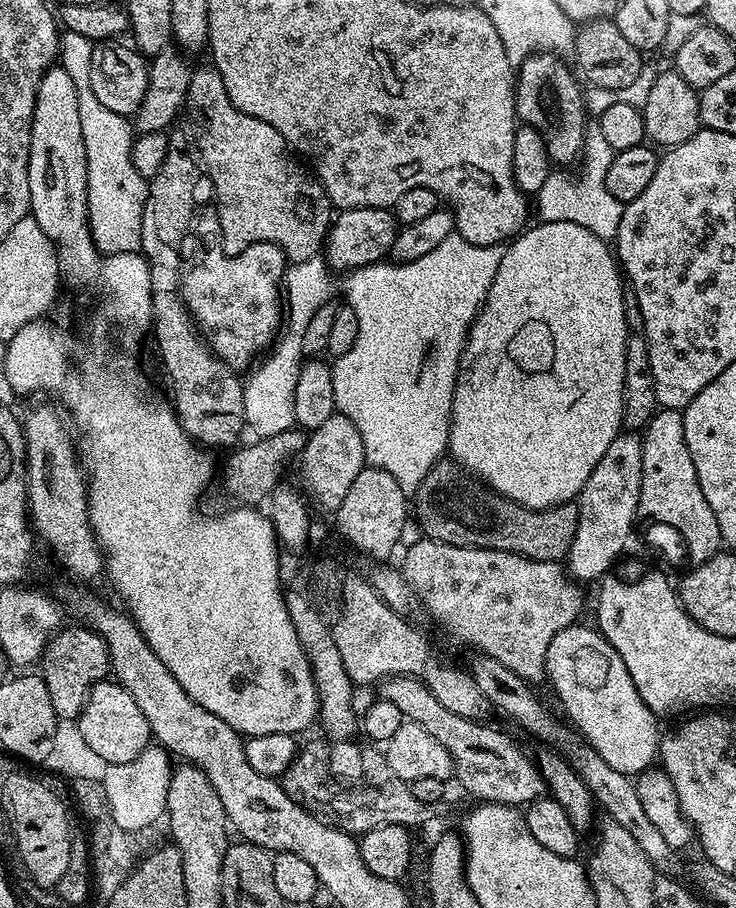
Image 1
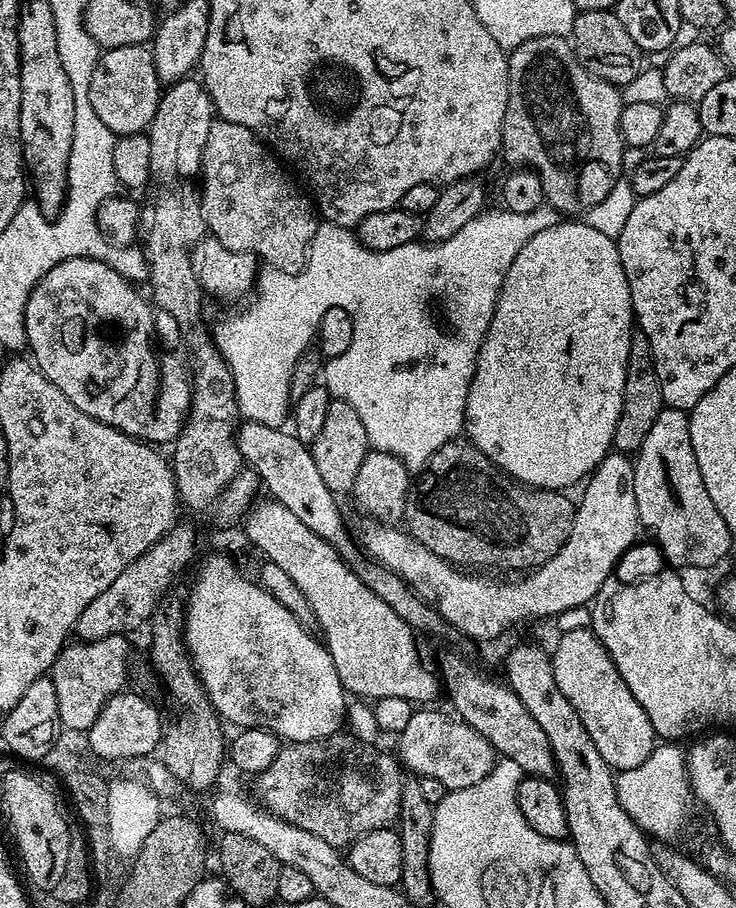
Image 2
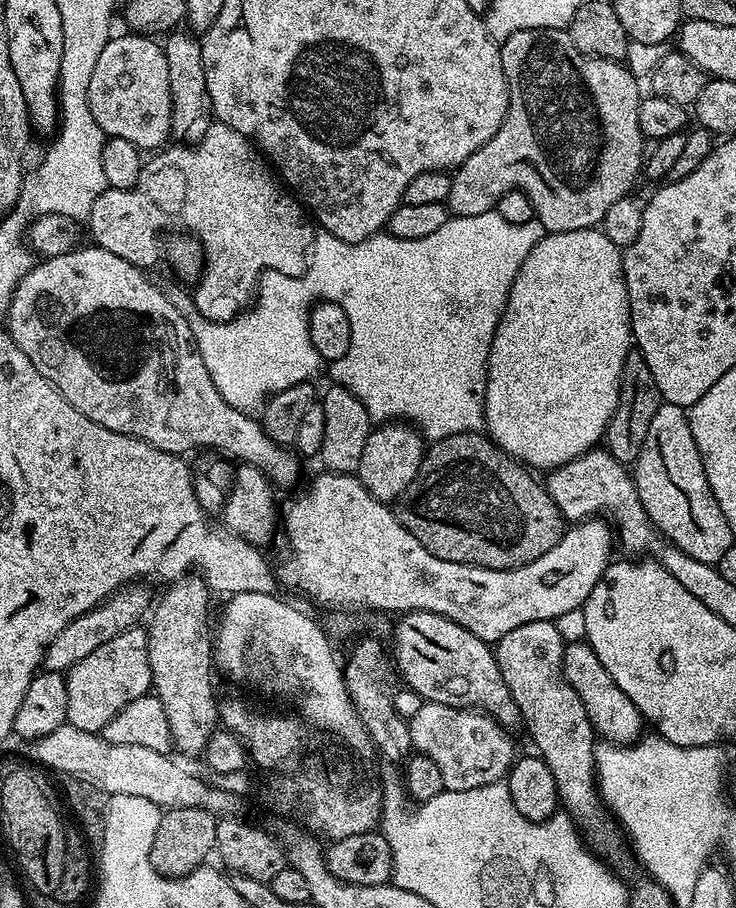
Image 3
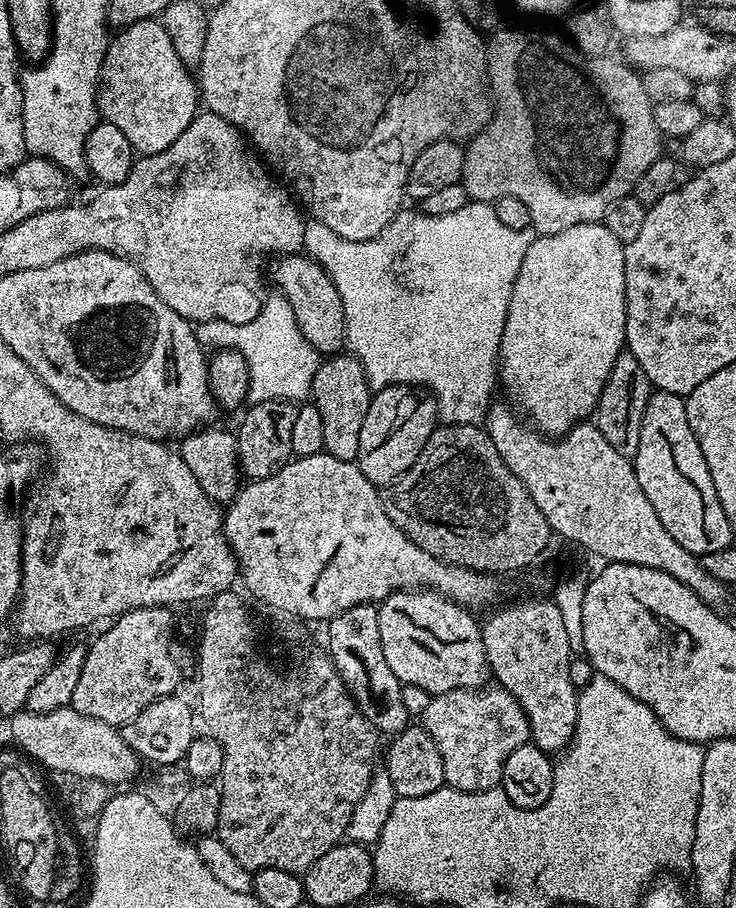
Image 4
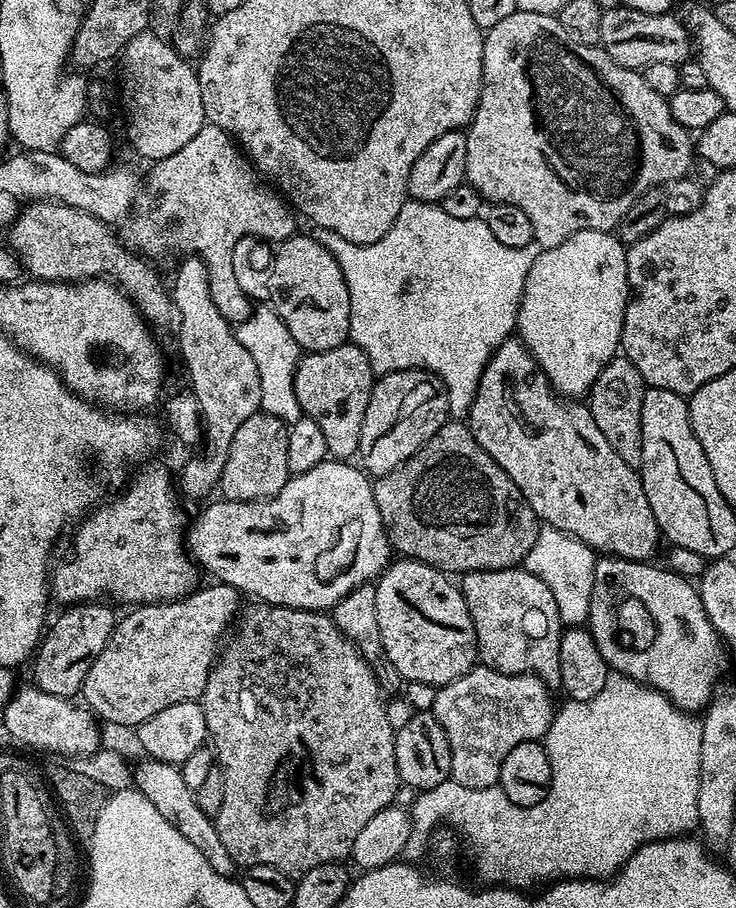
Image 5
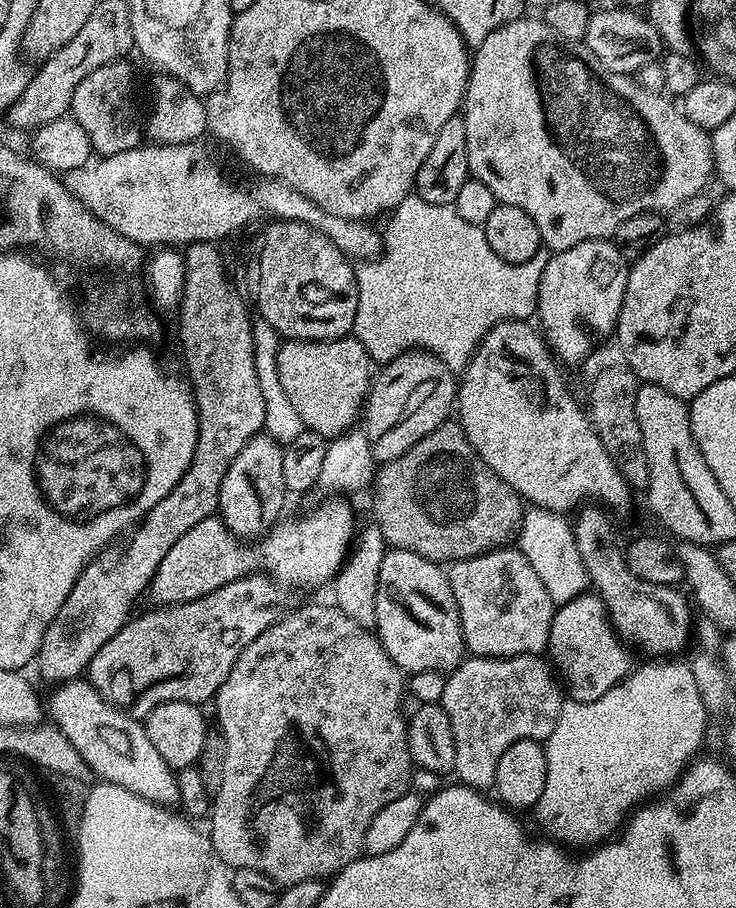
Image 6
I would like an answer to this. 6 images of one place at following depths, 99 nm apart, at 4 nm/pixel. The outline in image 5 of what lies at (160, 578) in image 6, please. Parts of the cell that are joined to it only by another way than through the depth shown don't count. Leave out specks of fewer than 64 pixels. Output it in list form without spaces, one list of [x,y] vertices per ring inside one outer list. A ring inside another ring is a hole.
[[[335,458],[324,460],[311,470],[291,475],[284,488],[269,500],[236,502],[216,498],[208,502],[213,502],[213,504],[205,503],[203,505],[205,508],[201,510],[196,525],[193,528],[191,525],[186,532],[186,548],[194,561],[195,567],[202,570],[202,572],[204,568],[205,574],[213,576],[211,579],[215,583],[229,584],[229,586],[236,589],[237,593],[243,594],[245,597],[247,597],[246,595],[257,596],[255,599],[265,604],[280,604],[284,608],[301,608],[311,612],[330,610],[342,598],[346,598],[346,594],[350,594],[358,586],[375,581],[393,559],[394,549],[388,542],[388,535],[385,534],[382,526],[382,518],[378,514],[378,506],[374,502],[371,479],[363,469],[360,469],[357,465],[354,465],[354,467],[351,464]]]

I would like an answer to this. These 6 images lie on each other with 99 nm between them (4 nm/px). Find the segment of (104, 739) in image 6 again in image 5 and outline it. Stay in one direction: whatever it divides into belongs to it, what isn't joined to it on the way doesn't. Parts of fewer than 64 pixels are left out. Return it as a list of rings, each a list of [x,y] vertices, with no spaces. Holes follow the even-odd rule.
[[[153,758],[145,759],[145,761],[145,764],[139,765],[138,768],[139,791],[143,792],[144,797],[150,802],[154,802],[158,814],[162,814],[162,818],[166,818],[166,822],[170,822],[170,826],[178,829],[182,838],[186,838],[186,842],[193,844],[207,858],[215,872],[231,877],[232,868],[234,869],[233,858],[216,832],[213,817],[202,812],[202,807],[198,806],[196,801],[195,791],[190,786],[186,786],[179,767],[175,764],[164,764],[161,760]]]

